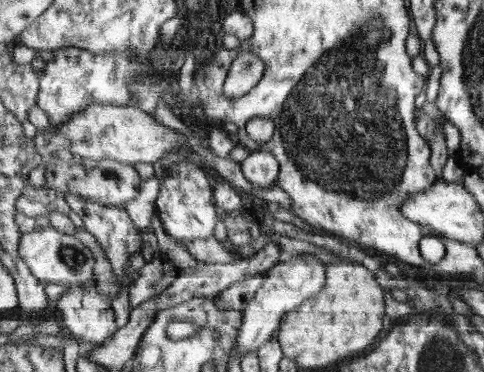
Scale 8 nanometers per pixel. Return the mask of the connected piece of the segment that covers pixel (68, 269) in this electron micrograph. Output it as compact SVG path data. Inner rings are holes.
M52 225L23 234L20 253L21 258L29 265L31 273L45 286L49 284L75 286L90 283L93 279L95 260L90 250L75 236L59 232Z

